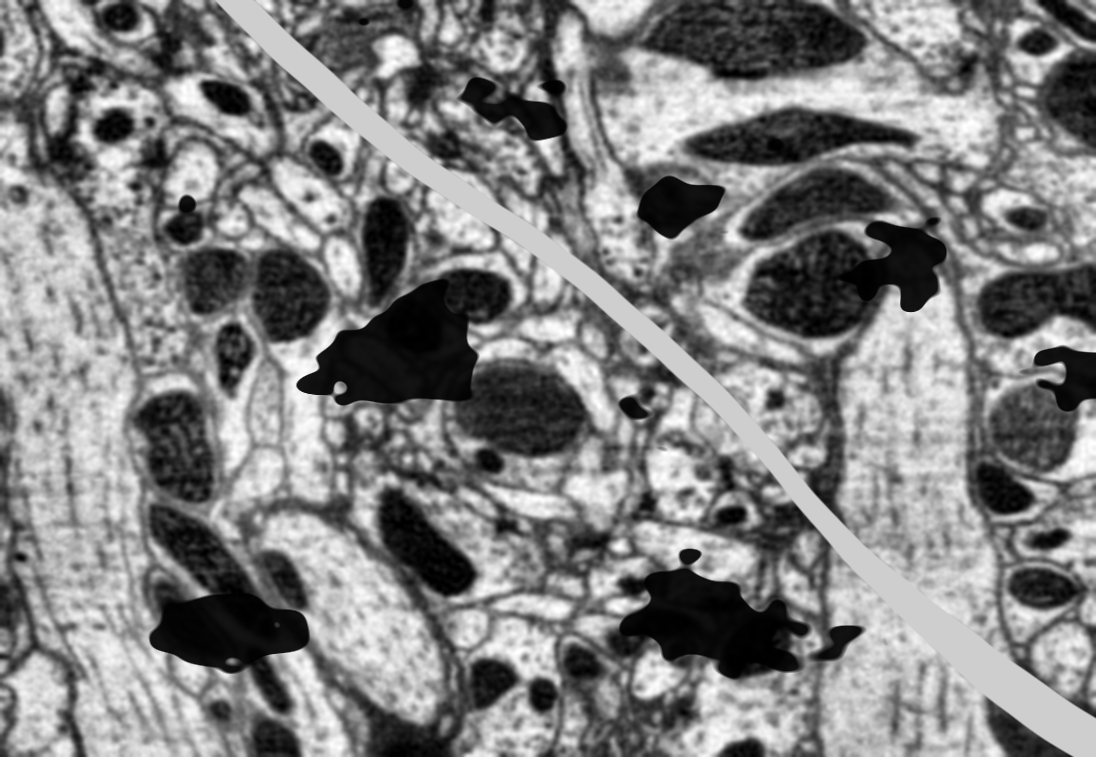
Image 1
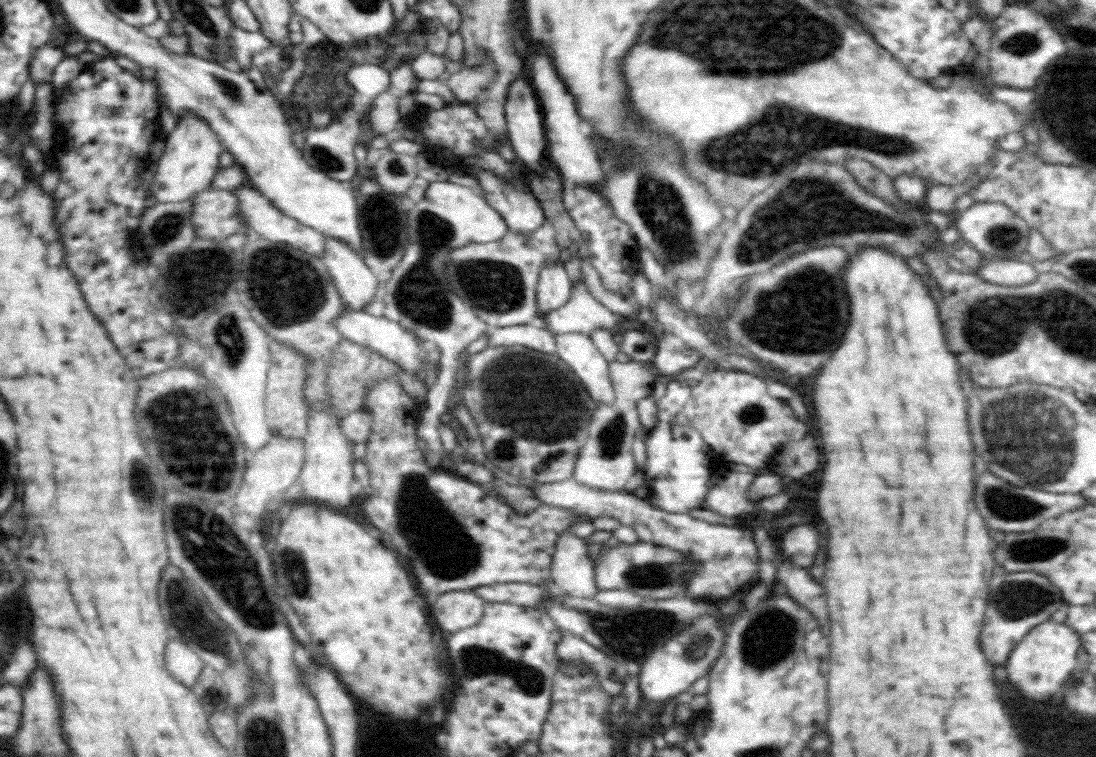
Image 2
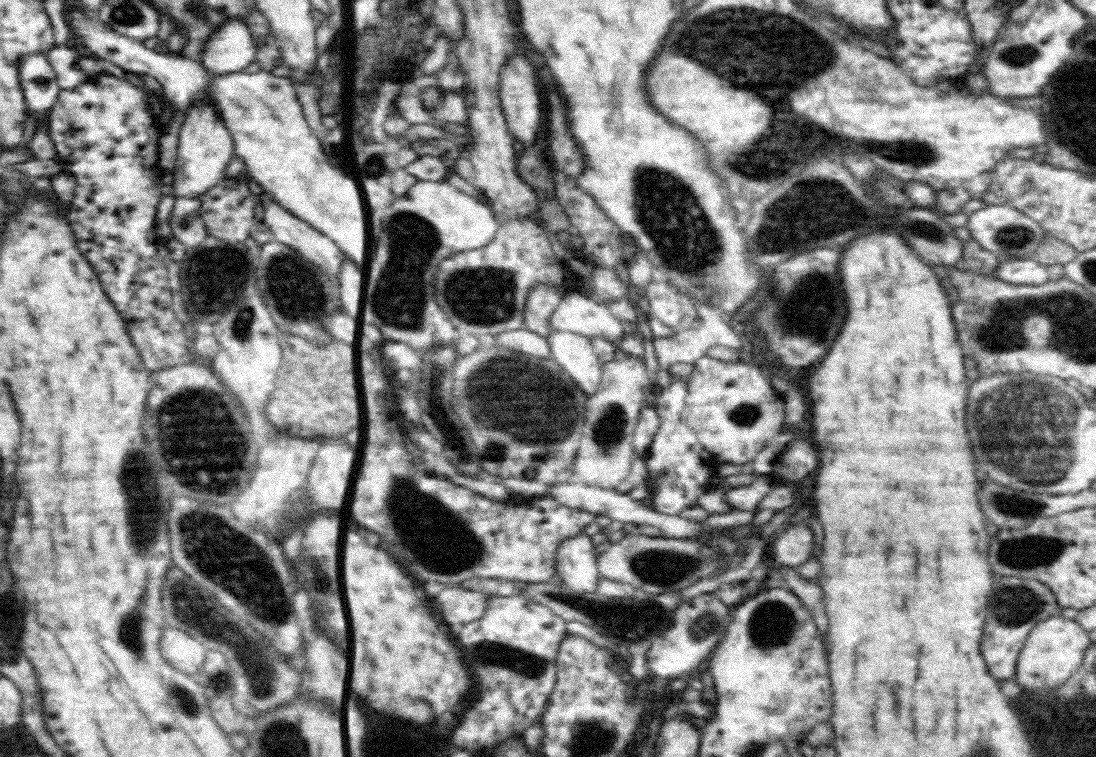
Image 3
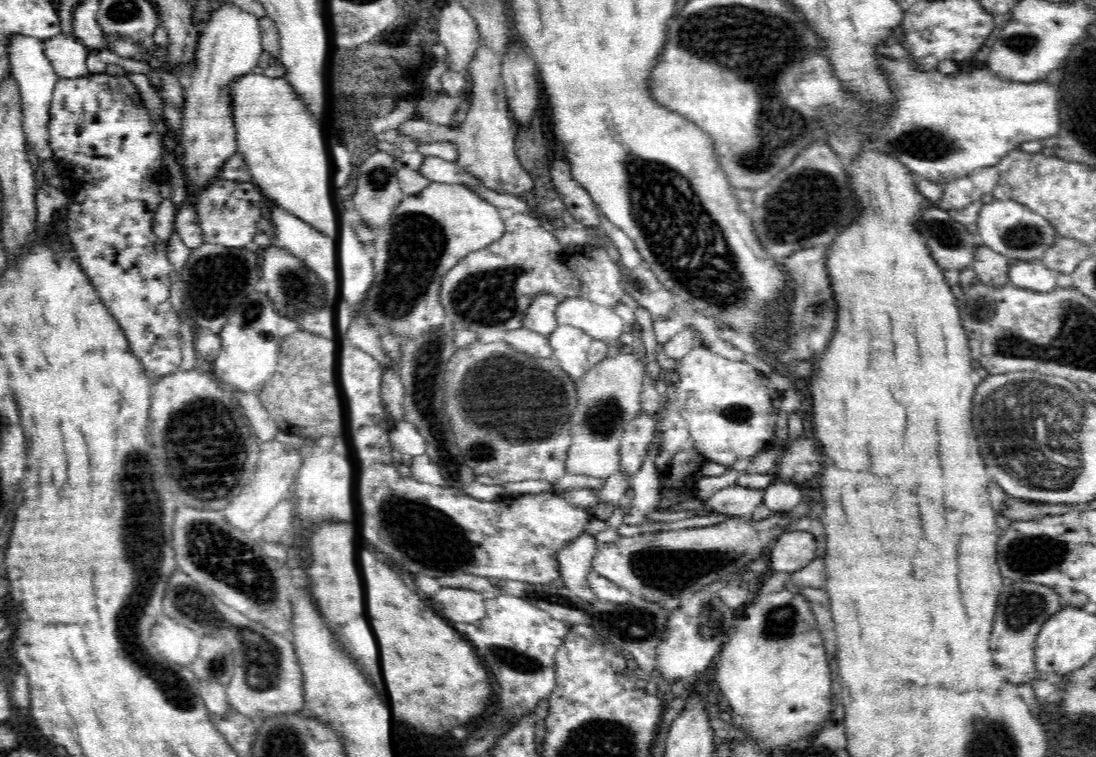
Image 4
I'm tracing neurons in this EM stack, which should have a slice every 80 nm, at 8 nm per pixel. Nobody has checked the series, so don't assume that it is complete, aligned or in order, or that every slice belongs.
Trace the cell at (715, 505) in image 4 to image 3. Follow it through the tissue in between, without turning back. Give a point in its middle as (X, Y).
(746, 498)

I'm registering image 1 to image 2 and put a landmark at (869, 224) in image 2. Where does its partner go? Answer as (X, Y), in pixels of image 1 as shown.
(892, 206)

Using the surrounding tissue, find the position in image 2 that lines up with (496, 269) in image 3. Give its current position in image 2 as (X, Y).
(512, 264)

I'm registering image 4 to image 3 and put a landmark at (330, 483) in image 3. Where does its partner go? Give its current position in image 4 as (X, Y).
(325, 483)

